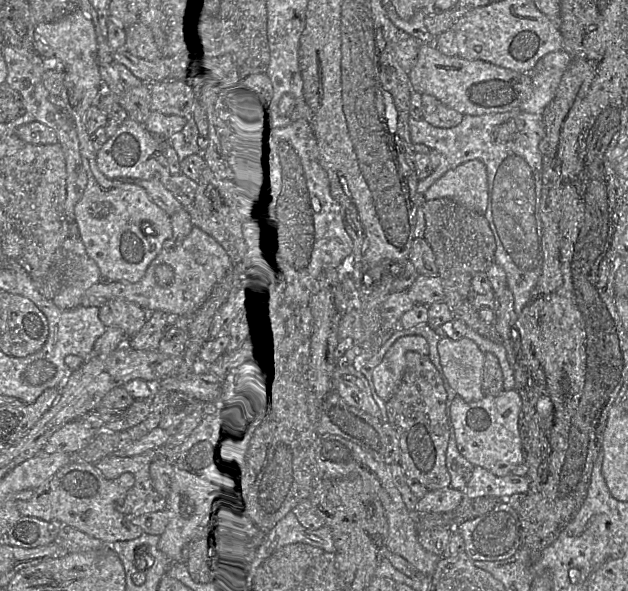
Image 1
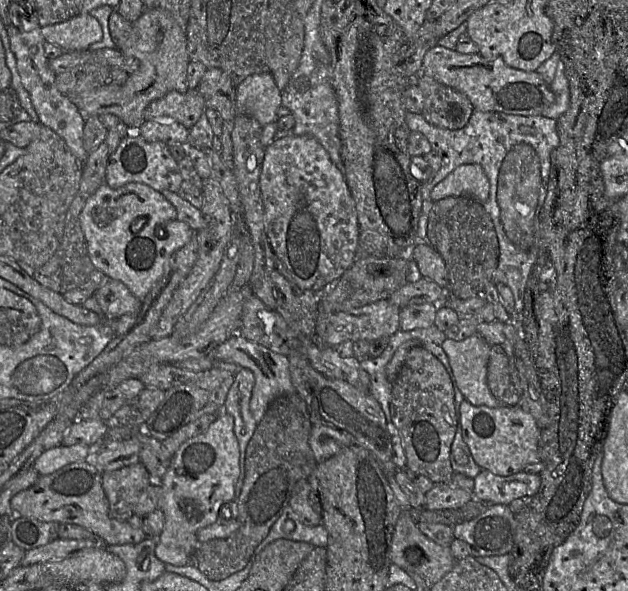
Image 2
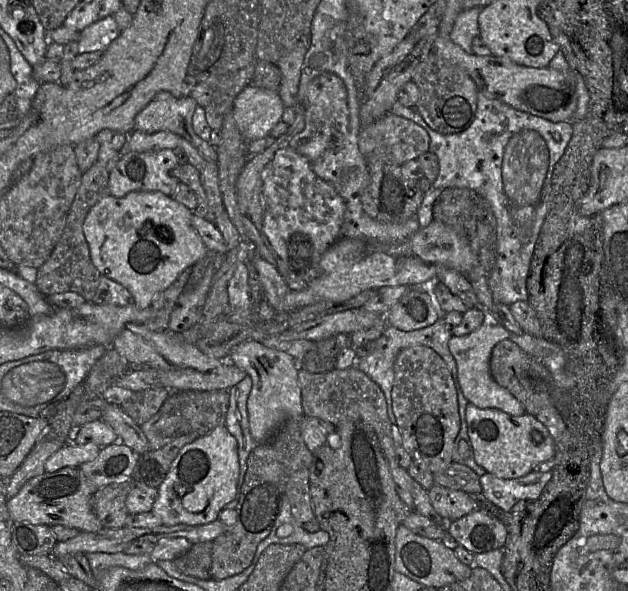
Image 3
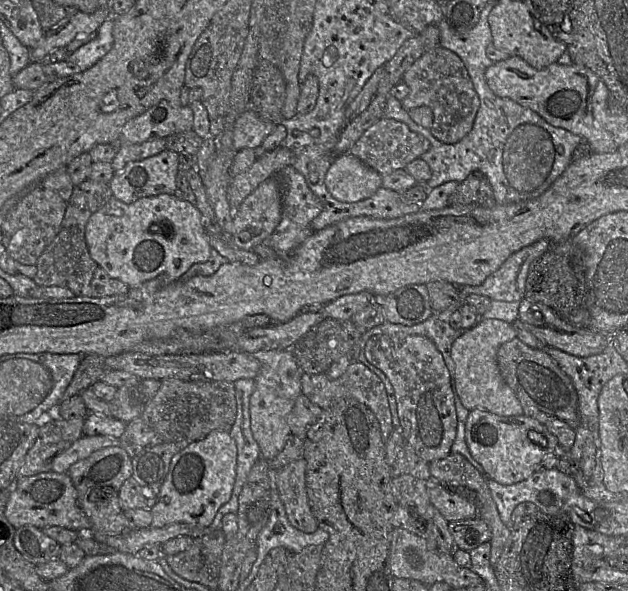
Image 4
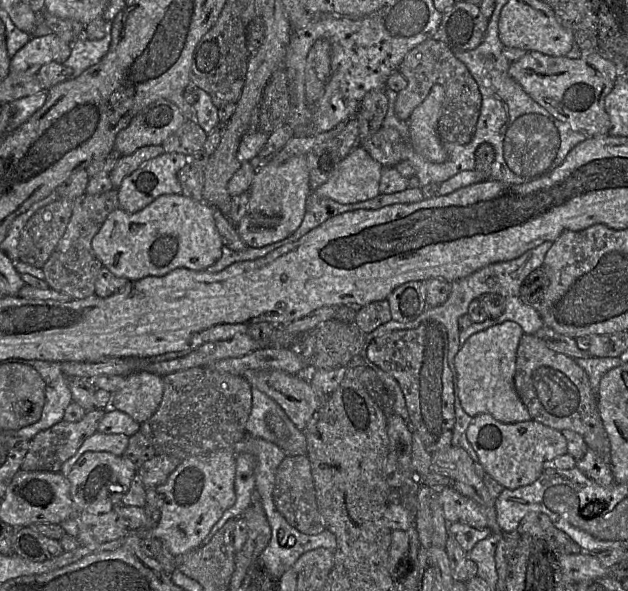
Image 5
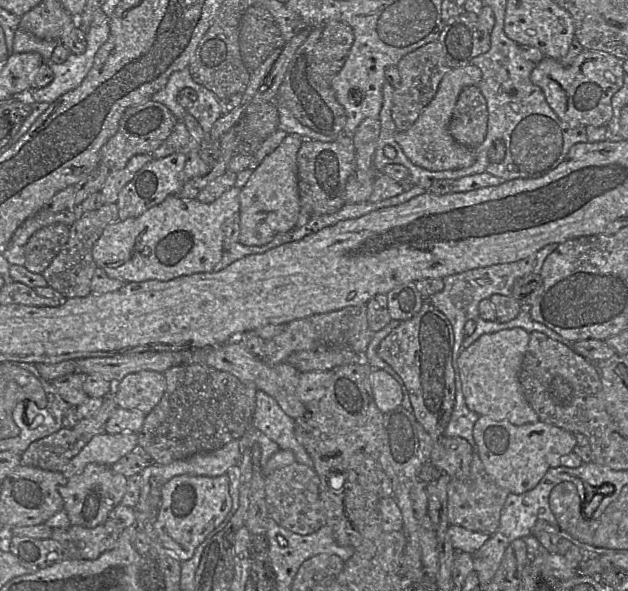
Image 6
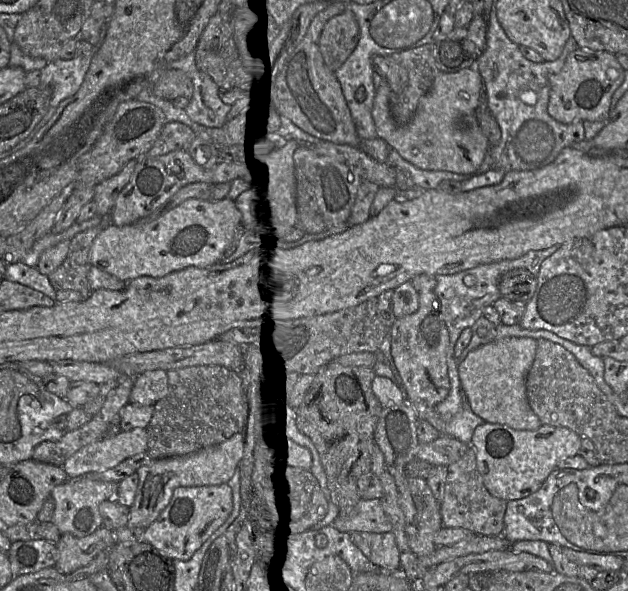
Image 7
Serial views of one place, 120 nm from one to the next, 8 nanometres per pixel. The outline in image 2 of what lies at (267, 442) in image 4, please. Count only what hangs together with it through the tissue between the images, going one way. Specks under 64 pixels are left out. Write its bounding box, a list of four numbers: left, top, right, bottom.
[209,333,296,423]

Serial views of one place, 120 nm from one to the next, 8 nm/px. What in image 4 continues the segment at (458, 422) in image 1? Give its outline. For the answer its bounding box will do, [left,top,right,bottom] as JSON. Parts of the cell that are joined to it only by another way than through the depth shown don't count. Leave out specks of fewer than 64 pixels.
[466,410,565,485]

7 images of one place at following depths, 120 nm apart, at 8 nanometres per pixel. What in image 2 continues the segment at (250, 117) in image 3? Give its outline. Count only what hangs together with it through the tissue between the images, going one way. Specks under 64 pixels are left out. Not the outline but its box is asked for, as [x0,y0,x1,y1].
[236,74,282,126]

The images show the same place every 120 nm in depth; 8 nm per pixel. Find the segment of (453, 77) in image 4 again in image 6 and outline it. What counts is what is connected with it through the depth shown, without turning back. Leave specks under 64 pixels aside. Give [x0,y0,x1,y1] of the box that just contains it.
[391,42,487,148]

